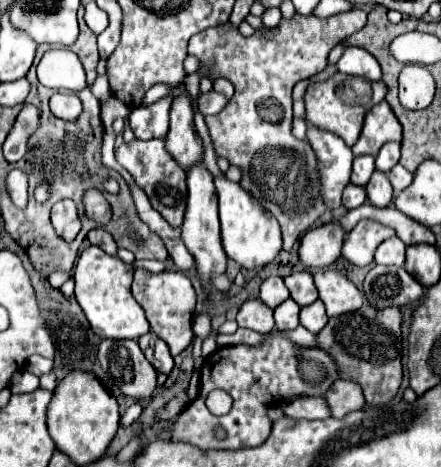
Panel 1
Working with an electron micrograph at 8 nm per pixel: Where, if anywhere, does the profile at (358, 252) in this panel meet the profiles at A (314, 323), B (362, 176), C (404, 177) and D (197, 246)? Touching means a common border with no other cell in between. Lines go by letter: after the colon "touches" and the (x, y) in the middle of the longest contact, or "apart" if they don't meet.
A: apart
B: apart
C: apart
D: apart

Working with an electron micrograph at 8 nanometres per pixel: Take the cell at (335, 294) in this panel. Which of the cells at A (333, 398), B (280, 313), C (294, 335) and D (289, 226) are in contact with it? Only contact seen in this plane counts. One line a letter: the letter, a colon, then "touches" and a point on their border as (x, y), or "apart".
A: apart
B: apart
C: apart
D: apart

